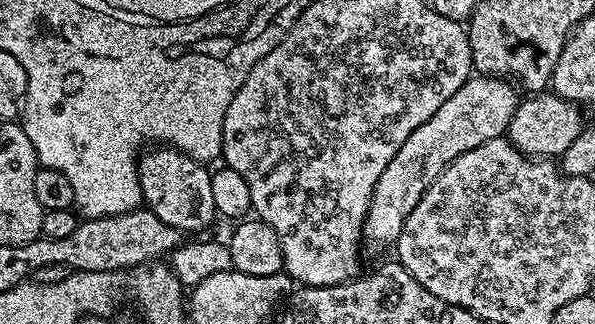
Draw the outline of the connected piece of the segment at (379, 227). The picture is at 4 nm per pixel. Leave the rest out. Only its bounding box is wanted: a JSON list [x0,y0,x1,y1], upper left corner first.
[360,77,516,244]

